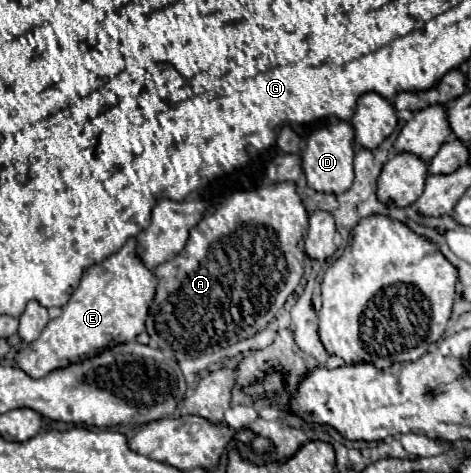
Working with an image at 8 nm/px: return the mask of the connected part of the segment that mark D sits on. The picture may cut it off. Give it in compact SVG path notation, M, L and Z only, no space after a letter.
M330 120L326 126L316 128L306 138L306 148L302 150L302 170L306 174L306 184L316 192L342 194L352 186L354 180L354 128L342 120Z

